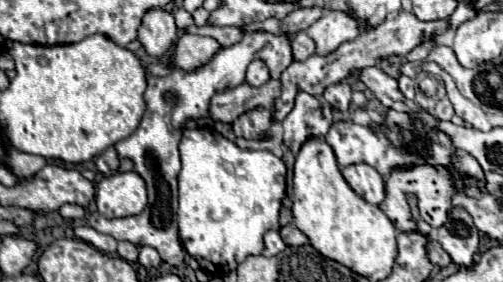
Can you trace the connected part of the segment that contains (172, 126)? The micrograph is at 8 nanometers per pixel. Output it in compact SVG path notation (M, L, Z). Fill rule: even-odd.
M253 31L247 33L239 43L231 47L221 47L213 59L193 71L175 69L167 77L147 77L147 111L139 123L139 127L123 141L115 145L119 157L129 157L135 163L135 171L141 177L149 179L149 205L143 209L143 213L123 219L107 219L99 215L97 211L87 217L87 223L105 235L111 235L117 241L129 241L133 245L151 245L159 251L161 259L169 265L181 265L185 251L179 241L179 229L177 229L177 175L181 171L181 159L179 159L179 139L183 133L183 125L187 119L207 117L209 99L215 95L217 89L233 89L245 81L245 69L253 59L263 59L271 71L271 77L279 77L291 63L291 43L287 35L273 35L267 31ZM179 107L183 107L179 111ZM183 115L185 121L179 121Z

